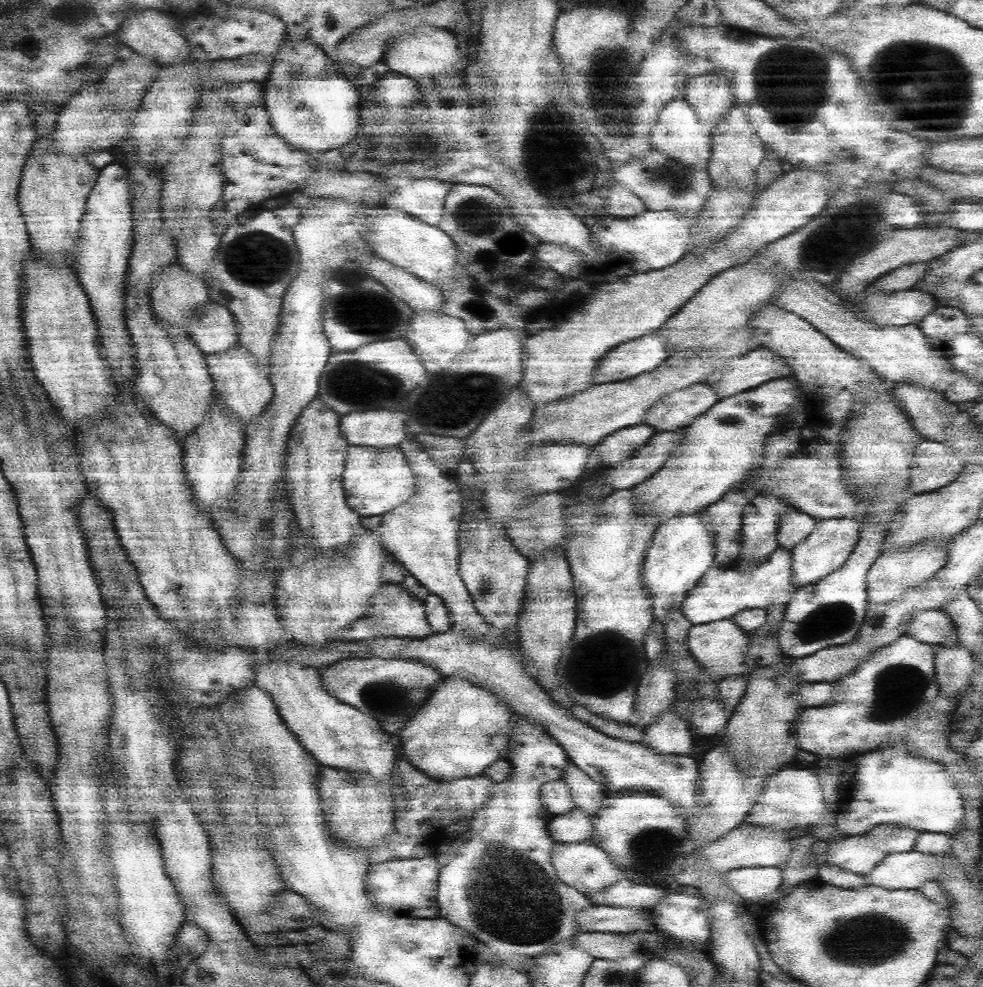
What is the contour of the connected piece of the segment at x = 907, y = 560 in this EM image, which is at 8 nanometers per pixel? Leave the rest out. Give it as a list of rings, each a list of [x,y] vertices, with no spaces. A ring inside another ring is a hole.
[[[944,534],[944,538],[920,538],[918,542],[913,542],[911,545],[896,547],[892,551],[881,553],[868,570],[867,606],[895,601],[901,597],[901,594],[934,576],[948,562],[952,540],[956,536],[958,534]]]

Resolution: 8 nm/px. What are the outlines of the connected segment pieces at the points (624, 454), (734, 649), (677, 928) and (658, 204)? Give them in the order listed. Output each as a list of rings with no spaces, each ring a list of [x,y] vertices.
[[[644,422],[621,428],[618,432],[606,436],[602,442],[596,443],[593,447],[605,464],[612,464],[612,466],[616,464],[617,466],[632,457],[657,432],[657,429]]]
[[[733,618],[692,625],[688,630],[688,638],[684,638],[684,646],[688,646],[688,654],[705,668],[710,675],[719,680],[726,678],[756,678],[760,674],[760,665],[748,657],[749,630],[744,630]]]
[[[684,892],[666,895],[654,908],[656,926],[682,942],[704,946],[710,940],[710,924],[701,901],[701,897]]]
[[[650,148],[650,152],[644,157],[638,158],[638,160],[632,160],[628,164],[624,164],[620,170],[616,170],[616,180],[614,182],[620,182],[621,184],[626,185],[630,191],[634,192],[636,196],[640,197],[645,203],[645,206],[648,206],[647,209],[652,211],[678,211],[692,213],[696,211],[696,216],[698,217],[698,211],[703,208],[706,199],[711,195],[714,190],[714,186],[708,178],[706,170],[695,170],[691,165],[686,166],[678,160],[672,160],[672,158],[667,158],[667,156],[662,156],[656,148]]]

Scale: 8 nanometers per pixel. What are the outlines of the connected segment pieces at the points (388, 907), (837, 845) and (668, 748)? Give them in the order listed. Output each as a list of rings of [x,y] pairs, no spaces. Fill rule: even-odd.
[[[400,858],[390,860],[388,862],[380,862],[373,864],[368,869],[366,877],[366,894],[372,901],[372,906],[382,913],[400,913],[412,918],[436,918],[439,916],[439,906],[437,903],[437,878],[439,875],[438,860],[436,858]],[[422,910],[428,910],[428,914],[422,914]]]
[[[860,836],[842,838],[842,842],[834,842],[826,856],[826,864],[842,870],[864,875],[887,855],[872,844],[864,844]]]
[[[670,709],[658,721],[646,726],[641,742],[657,754],[690,754],[692,748],[690,728],[679,712]]]

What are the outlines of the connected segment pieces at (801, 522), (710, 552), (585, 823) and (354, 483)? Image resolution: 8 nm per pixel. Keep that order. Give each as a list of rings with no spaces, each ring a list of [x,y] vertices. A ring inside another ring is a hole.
[[[785,508],[781,514],[777,532],[779,548],[790,550],[796,543],[808,538],[816,521],[806,512],[796,512],[792,508]]]
[[[699,513],[684,514],[662,522],[654,533],[641,567],[641,584],[652,598],[652,606],[668,608],[681,604],[696,583],[713,565],[715,557],[714,534],[707,530],[707,524]]]
[[[571,810],[564,814],[551,817],[547,828],[556,843],[575,843],[591,841],[593,823],[588,814],[582,810]]]
[[[350,445],[346,454],[343,489],[348,506],[363,516],[382,515],[405,503],[416,490],[416,478],[399,447]]]

